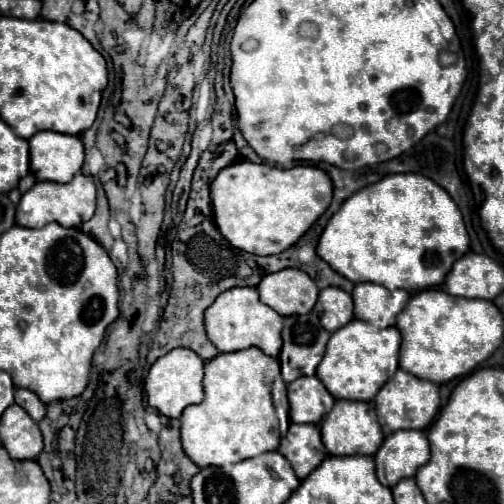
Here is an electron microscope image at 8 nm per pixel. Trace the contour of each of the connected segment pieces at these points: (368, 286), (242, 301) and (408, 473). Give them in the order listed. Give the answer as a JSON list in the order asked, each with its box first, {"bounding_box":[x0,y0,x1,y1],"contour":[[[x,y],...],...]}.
[{"bounding_box":[352,282,408,328],"contour":[[[360,282],[352,290],[354,300],[354,316],[376,324],[378,328],[388,328],[396,324],[396,316],[408,302],[406,290],[394,290],[390,294],[388,288],[372,282]]]},{"bounding_box":[204,288,282,358],"contour":[[[230,288],[222,292],[204,314],[208,340],[218,352],[238,352],[250,346],[260,348],[264,354],[276,358],[282,348],[282,316],[258,300],[256,288]]]},{"bounding_box":[376,430,430,488],"contour":[[[399,430],[390,434],[376,452],[376,470],[384,486],[392,488],[402,478],[412,478],[428,462],[430,446],[422,430]]]}]

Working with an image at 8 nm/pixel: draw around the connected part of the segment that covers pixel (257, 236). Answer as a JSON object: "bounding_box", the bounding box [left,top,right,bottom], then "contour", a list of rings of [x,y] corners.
{"bounding_box":[210,160,332,256],"contour":[[[238,160],[220,170],[210,186],[214,222],[222,236],[236,248],[270,256],[280,254],[324,214],[332,202],[330,176],[314,166],[278,168],[270,164]]]}

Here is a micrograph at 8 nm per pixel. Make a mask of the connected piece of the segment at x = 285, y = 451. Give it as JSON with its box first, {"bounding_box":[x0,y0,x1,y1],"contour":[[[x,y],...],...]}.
{"bounding_box":[278,424,328,480],"contour":[[[290,424],[278,452],[292,464],[300,480],[304,480],[328,456],[320,440],[320,430],[314,424]]]}

